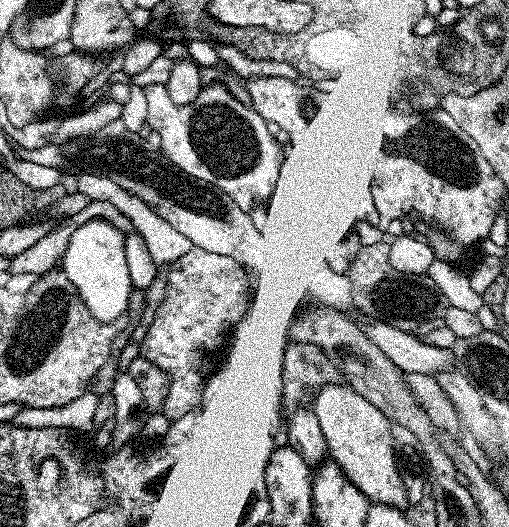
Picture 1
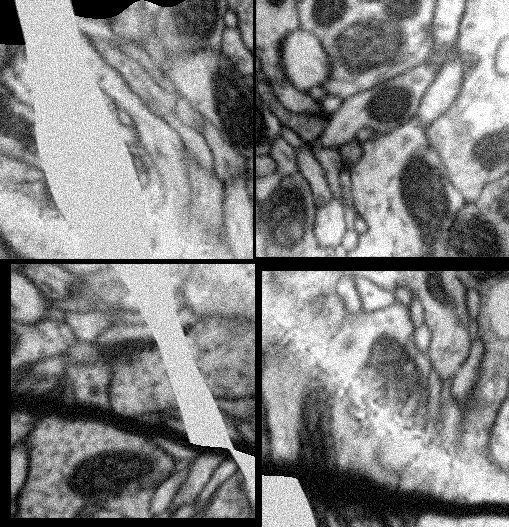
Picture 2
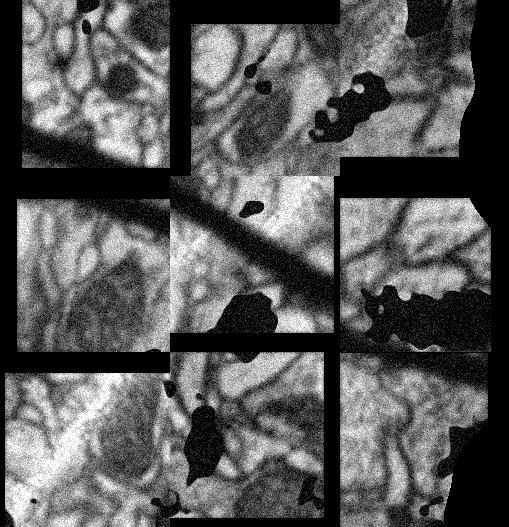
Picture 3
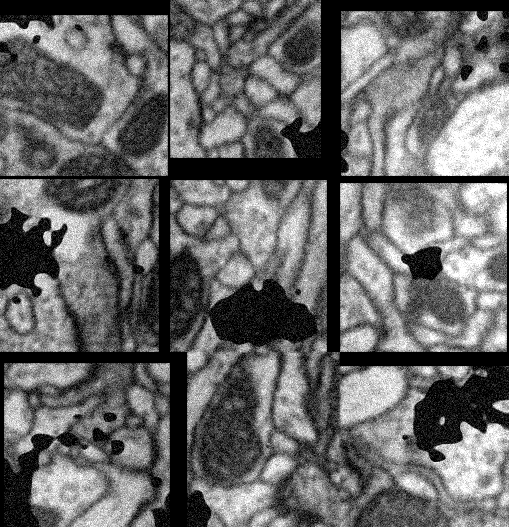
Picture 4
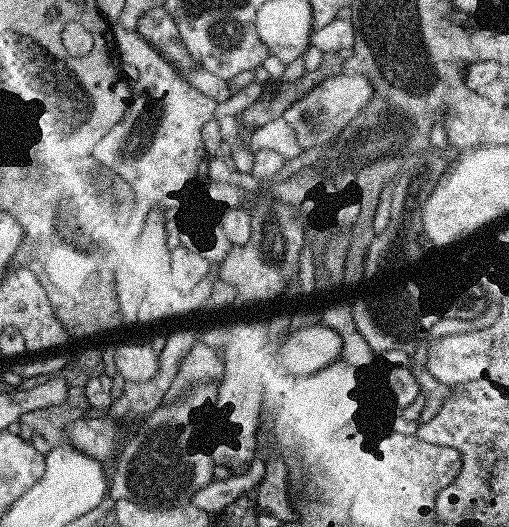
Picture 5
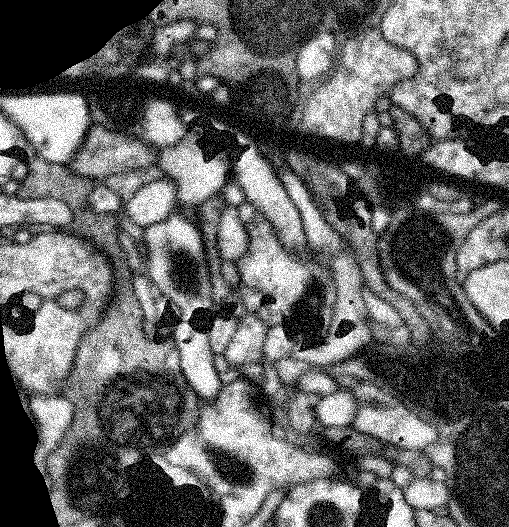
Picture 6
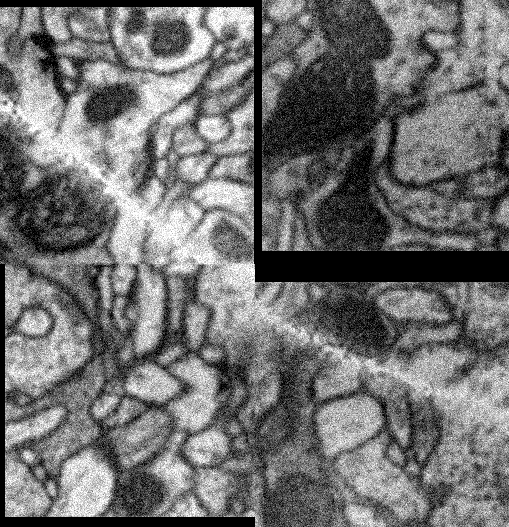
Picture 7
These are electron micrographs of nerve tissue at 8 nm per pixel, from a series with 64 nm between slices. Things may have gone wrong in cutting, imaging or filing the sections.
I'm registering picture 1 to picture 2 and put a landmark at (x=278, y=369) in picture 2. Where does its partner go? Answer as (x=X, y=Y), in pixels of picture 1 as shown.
(x=217, y=236)

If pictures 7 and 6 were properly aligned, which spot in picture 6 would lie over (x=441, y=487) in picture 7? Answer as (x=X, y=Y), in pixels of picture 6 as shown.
(x=400, y=67)

